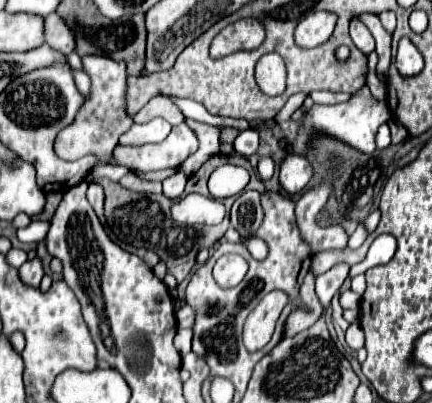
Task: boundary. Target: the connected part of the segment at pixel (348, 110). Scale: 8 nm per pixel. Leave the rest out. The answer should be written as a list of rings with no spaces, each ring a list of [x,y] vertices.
[[[368,87],[360,89],[356,95],[352,95],[348,101],[338,103],[338,105],[314,105],[306,117],[304,117],[304,129],[298,131],[298,139],[292,145],[292,153],[304,155],[308,147],[308,139],[314,131],[324,131],[334,135],[336,139],[360,149],[362,153],[372,153],[376,149],[376,133],[382,123],[390,119],[390,111],[384,101],[376,101],[376,97],[370,93]]]

